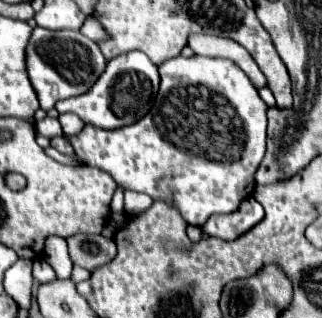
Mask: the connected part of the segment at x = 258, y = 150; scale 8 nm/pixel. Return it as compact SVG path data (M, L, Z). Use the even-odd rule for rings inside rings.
M180 55L162 63L158 69L162 79L158 99L144 119L112 131L86 125L80 133L66 139L86 165L108 171L122 189L172 201L190 225L202 227L212 215L236 211L240 201L254 193L254 173L266 151L268 107L246 73L230 59Z

